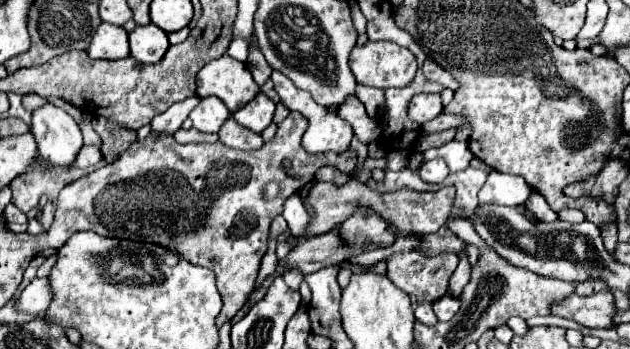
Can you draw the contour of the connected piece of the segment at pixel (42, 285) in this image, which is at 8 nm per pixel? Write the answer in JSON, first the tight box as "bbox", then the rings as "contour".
{"bbox":[19,278,53,314],"contour":[[[35,278],[19,298],[19,310],[27,310],[31,314],[43,314],[53,300],[51,286],[47,278]]]}

